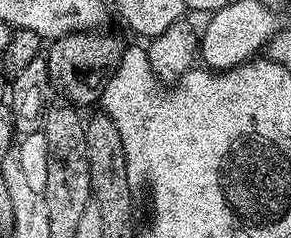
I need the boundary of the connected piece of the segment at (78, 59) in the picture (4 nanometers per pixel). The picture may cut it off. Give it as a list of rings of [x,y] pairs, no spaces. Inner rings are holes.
[[[102,30],[92,32],[70,32],[49,45],[45,53],[48,74],[53,91],[58,91],[63,101],[74,106],[80,104],[97,105],[102,99],[102,87],[110,78],[110,73],[120,62],[124,43],[118,36],[105,36]]]

